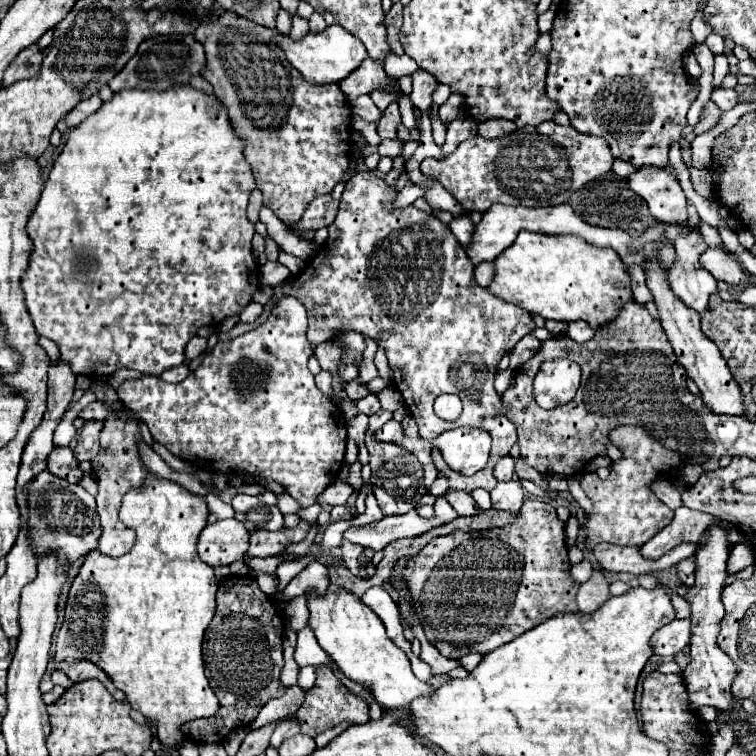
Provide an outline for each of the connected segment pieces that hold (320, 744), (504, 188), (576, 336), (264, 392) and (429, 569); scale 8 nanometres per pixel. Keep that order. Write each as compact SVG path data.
M343 724L343 726L337 726L337 728L331 728L331 730L325 730L325 732L321 732L317 738L315 738L315 742L317 742L317 748L325 748L337 734L341 734L343 730L347 730L347 724Z
M545 122L547 134L539 132L525 132L515 130L501 138L483 138L479 134L463 140L455 152L443 160L426 158L421 163L421 172L425 175L433 174L445 190L467 210L467 212L485 212L495 202L499 204L511 204L511 206L557 206L561 202L567 202L569 196L583 188L587 182L607 174L615 162L615 158L609 152L609 144L601 136L589 136L573 130L571 126L559 126L555 122Z
M577 320L577 322L569 322L567 328L567 335L571 336L575 342L587 342L593 334L595 334L595 330L587 324L587 322L583 322L583 320Z
M283 298L261 326L239 338L217 342L193 376L189 372L183 382L167 384L161 378L143 376L139 380L125 380L121 388L117 388L117 394L121 392L119 398L125 408L137 412L149 426L155 442L163 444L195 470L225 474L229 478L271 478L303 508L311 506L317 494L321 494L343 468L347 430L343 412L319 392L313 374L307 368L313 346L307 340L305 330L305 306L301 306L297 298Z
M525 500L515 522L499 532L463 532L455 530L447 536L435 536L407 564L405 578L415 602L417 616L427 640L447 658L461 658L469 652L489 654L491 650L511 642L523 632L535 628L543 620L559 612L577 612L575 592L579 582L569 576L569 558L565 544L565 522L555 514L551 502Z

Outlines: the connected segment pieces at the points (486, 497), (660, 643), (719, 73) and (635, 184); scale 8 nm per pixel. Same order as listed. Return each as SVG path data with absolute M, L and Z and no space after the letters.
M478 488L474 490L471 495L481 510L491 508L491 499L488 491Z
M673 620L669 626L663 626L655 636L653 636L653 648L655 654L661 656L671 656L679 654L683 648L687 648L691 642L691 620Z
M716 55L714 58L713 88L719 88L723 84L723 78L727 72L729 72L729 64L726 55Z
M643 166L629 176L629 188L639 194L655 220L659 222L685 222L687 220L687 202L685 194L671 174L655 166Z

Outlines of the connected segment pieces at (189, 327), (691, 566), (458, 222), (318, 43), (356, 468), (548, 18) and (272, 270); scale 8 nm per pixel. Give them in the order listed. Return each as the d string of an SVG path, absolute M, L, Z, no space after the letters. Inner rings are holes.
M191 86L181 90L123 90L105 102L97 114L91 114L85 122L71 130L59 158L55 160L51 174L45 182L41 198L29 216L27 232L33 240L33 252L29 266L23 274L21 288L25 292L25 304L39 336L53 340L63 356L63 362L71 366L75 374L89 378L111 376L119 368L133 368L143 374L159 376L163 370L183 364L185 346L201 326L217 326L229 316L239 316L249 302L253 302L259 290L259 266L251 252L251 238L255 224L247 220L247 200L255 188L249 162L243 158L243 146L237 134L231 132L229 118L221 102L215 96L201 94Z
M685 558L677 564L677 570L679 570L679 578L683 584L691 586L695 582L695 562L693 558Z
M463 216L463 218L453 218L451 224L449 224L453 236L459 240L459 244L469 250L471 242L473 242L473 224L469 220L469 216Z
M337 24L327 26L321 32L311 32L309 30L301 40L293 40L289 34L275 34L273 40L285 52L287 62L293 68L297 68L303 74L303 78L307 78L309 82L315 82L315 84L341 82L367 56L365 46L353 34L349 34L345 28L341 28Z
M355 462L353 466L349 466L349 484L355 488L355 492L361 490L363 486L363 478L361 478L361 464Z
M551 4L551 8L539 16L539 32L541 34L549 34L551 32L553 18L555 18L555 10L557 10L557 4Z
M265 262L261 266L261 282L263 284L277 286L277 284L283 284L289 276L291 276L291 272L279 262Z

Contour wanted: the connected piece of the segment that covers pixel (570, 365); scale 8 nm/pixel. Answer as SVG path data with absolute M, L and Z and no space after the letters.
M556 359L552 364L541 365L540 372L543 373L537 373L533 382L533 394L539 406L547 406L549 410L575 398L581 378L581 368L575 362Z

